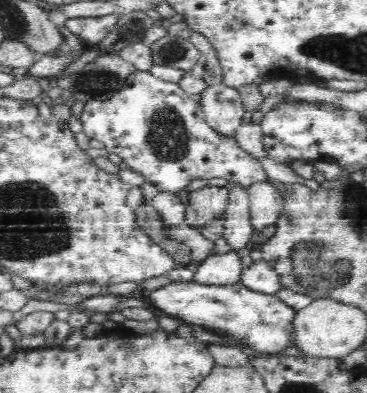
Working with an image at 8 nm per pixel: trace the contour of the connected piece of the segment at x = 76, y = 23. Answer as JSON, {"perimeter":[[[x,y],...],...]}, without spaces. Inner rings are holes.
{"perimeter":[[[119,16],[68,18],[65,26],[90,46],[96,46],[100,39],[115,25]]]}

